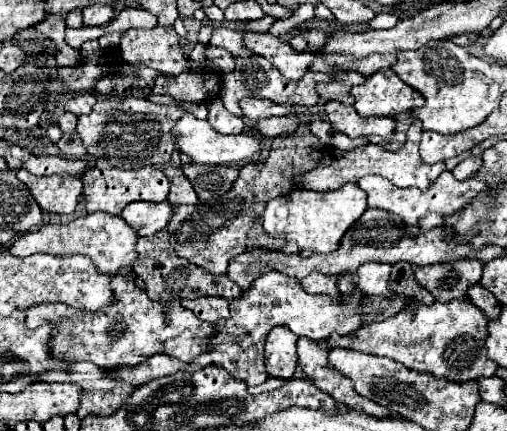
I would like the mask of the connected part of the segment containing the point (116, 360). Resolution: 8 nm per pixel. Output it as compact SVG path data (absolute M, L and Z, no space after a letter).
M116 275L112 279L112 289L118 301L110 307L90 313L72 309L64 303L42 303L26 311L26 325L30 329L36 329L40 325L52 323L54 329L48 347L50 355L62 361L90 361L98 367L136 365L140 363L140 357L148 359L156 353L164 353L184 363L190 363L194 357L208 351L208 339L214 331L214 325L200 321L180 303L150 301L146 291L138 289L122 275Z

